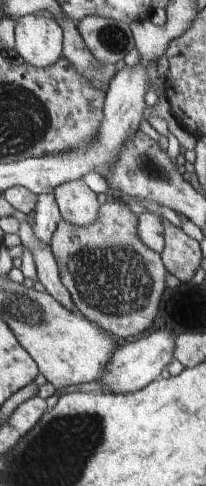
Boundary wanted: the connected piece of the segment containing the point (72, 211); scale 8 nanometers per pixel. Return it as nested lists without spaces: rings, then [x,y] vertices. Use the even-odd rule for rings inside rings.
[[[84,179],[64,181],[54,192],[66,221],[78,226],[88,226],[98,220],[102,202],[98,193]]]

